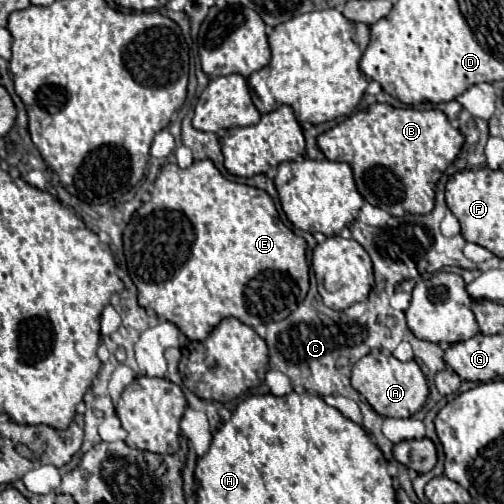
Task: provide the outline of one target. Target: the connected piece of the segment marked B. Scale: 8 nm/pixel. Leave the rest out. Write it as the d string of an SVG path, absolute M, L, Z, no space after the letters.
M374 103L318 137L318 147L326 159L350 163L360 195L390 215L430 213L434 209L436 183L446 167L456 159L462 145L464 135L450 125L448 117L440 109L398 109L386 103Z

